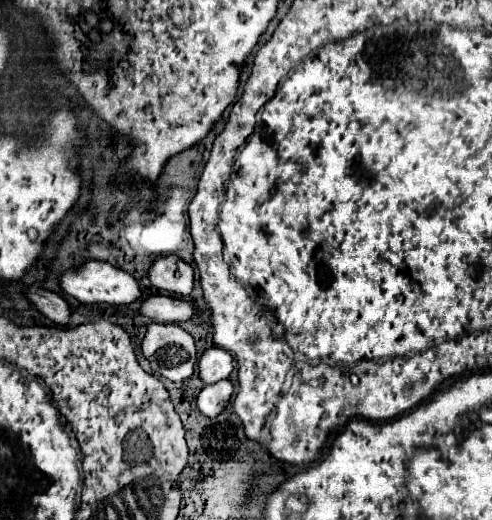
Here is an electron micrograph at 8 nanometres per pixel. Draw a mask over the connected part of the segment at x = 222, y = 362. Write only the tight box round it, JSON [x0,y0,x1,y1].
[198,346,234,384]

